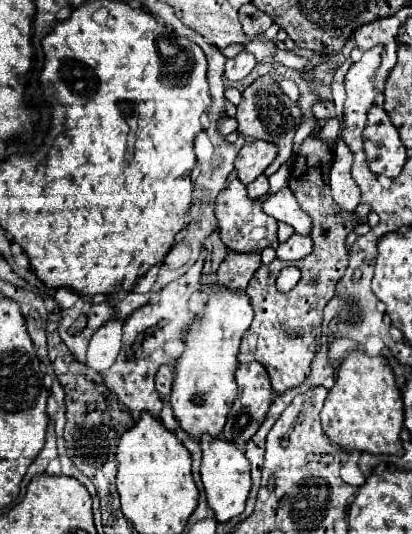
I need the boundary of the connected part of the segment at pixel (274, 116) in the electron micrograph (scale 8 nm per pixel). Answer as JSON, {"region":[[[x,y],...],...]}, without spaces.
{"region":[[[265,75],[265,77],[259,77],[257,81],[253,81],[245,91],[243,91],[243,97],[241,97],[241,103],[237,107],[237,115],[235,115],[239,127],[237,131],[247,135],[247,137],[253,137],[253,139],[265,139],[269,143],[275,143],[279,147],[279,153],[277,153],[277,159],[271,163],[271,167],[267,167],[265,175],[271,177],[283,163],[289,161],[291,157],[291,143],[293,143],[293,135],[301,123],[301,111],[297,107],[295,101],[287,99],[281,89],[279,89],[279,83],[271,77],[271,75]]]}

